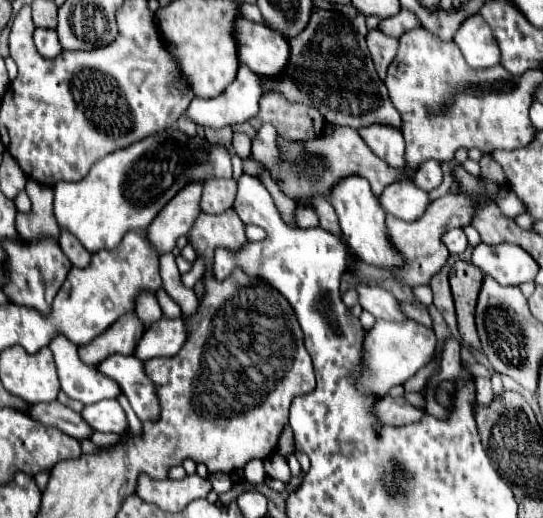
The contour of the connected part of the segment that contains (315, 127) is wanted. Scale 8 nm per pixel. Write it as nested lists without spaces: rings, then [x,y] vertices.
[[[266,92],[260,100],[260,112],[250,120],[250,124],[254,126],[254,130],[258,130],[262,124],[272,124],[276,128],[276,132],[280,136],[284,136],[286,140],[312,140],[316,136],[322,136],[324,128],[326,128],[326,120],[324,116],[320,116],[320,112],[316,108],[310,108],[306,104],[292,104],[288,102],[280,92]]]

